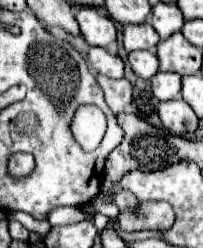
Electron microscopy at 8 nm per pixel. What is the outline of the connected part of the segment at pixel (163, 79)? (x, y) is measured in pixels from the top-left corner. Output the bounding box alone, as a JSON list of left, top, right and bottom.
[150,72,180,100]

